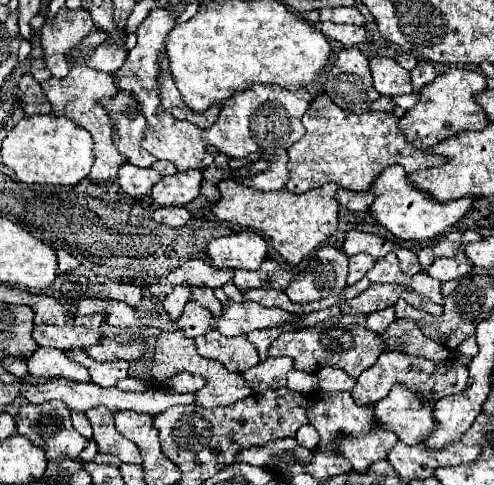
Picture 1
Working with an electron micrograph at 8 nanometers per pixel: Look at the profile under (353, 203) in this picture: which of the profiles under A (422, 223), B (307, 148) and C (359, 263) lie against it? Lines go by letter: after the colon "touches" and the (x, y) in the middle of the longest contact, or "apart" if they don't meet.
A: touches (373, 200)
B: touches (353, 190)
C: apart

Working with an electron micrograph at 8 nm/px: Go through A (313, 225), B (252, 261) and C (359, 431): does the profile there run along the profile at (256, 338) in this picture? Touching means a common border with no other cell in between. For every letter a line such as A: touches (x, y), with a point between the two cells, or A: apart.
A: apart
B: apart
C: apart

